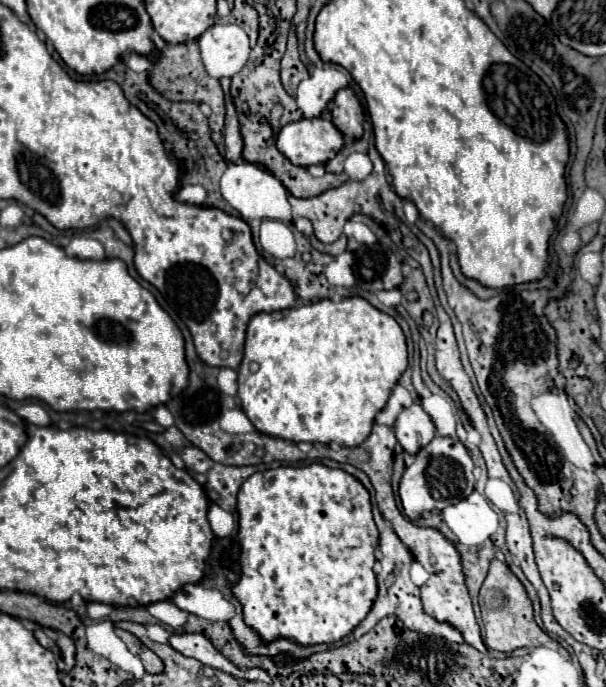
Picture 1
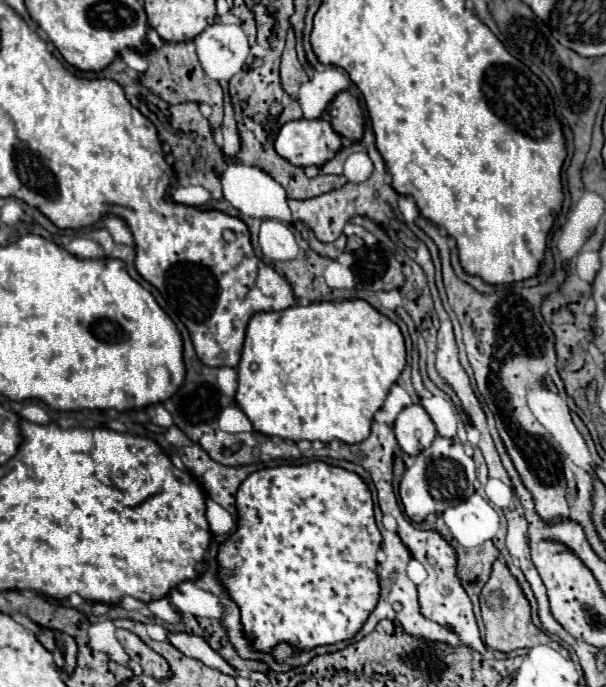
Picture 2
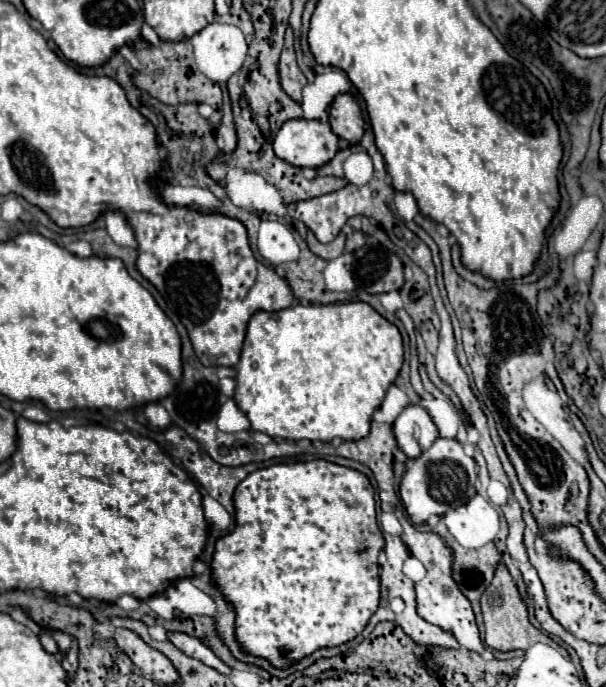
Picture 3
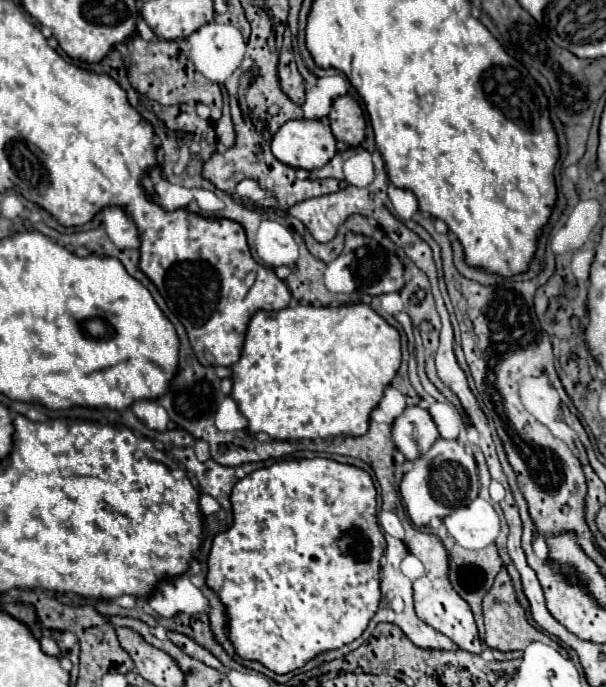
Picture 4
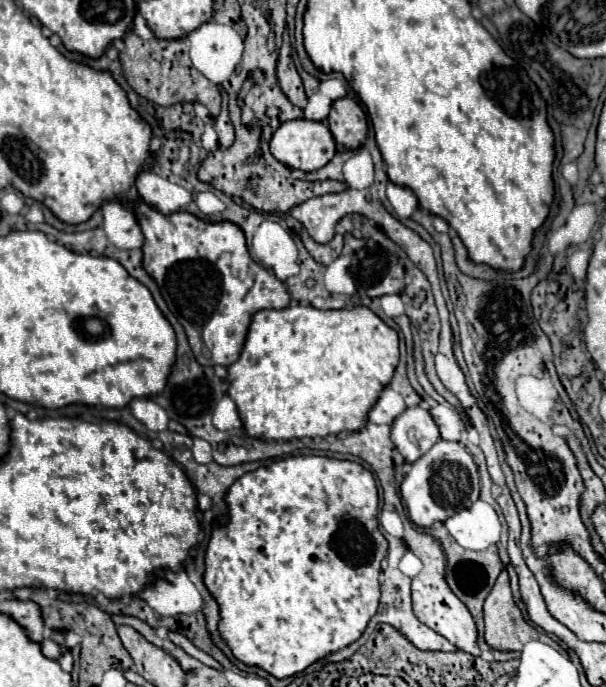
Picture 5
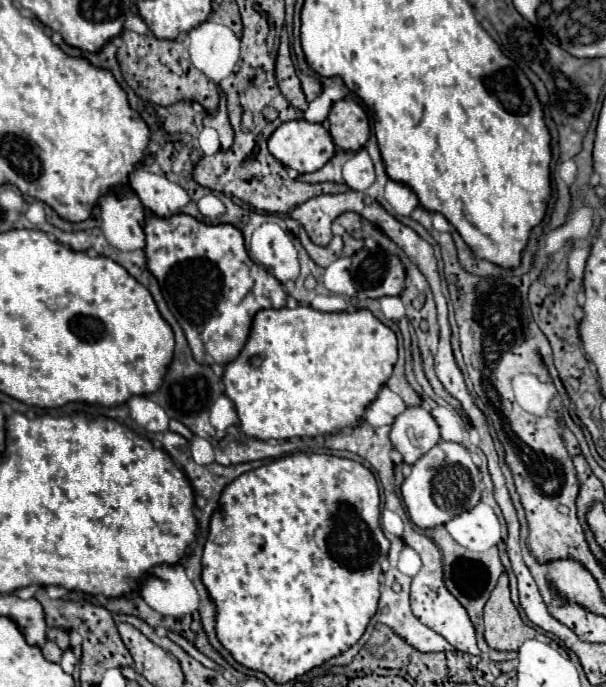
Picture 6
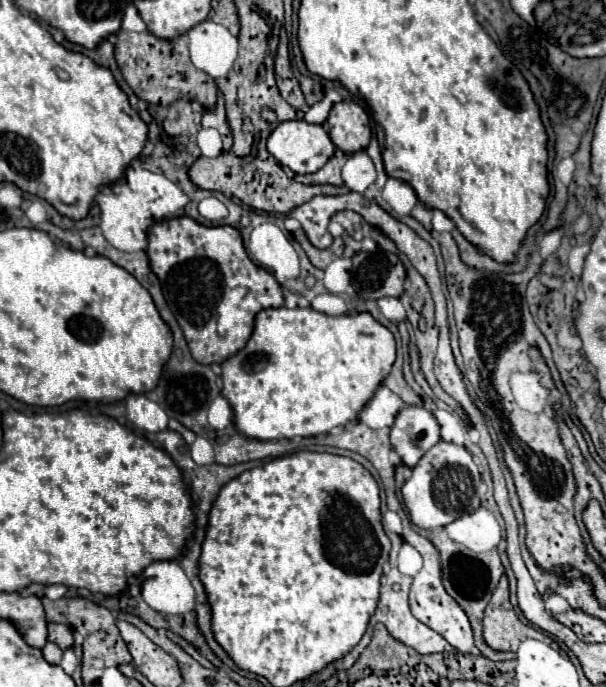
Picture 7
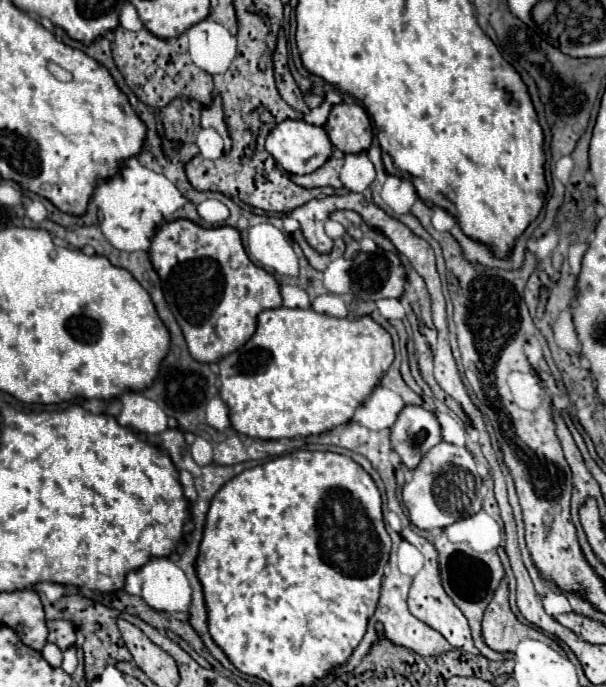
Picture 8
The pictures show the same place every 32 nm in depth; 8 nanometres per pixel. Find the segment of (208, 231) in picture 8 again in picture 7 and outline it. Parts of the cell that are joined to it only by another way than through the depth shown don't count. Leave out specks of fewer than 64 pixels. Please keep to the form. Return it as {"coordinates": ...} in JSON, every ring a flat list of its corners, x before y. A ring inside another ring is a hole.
{"coordinates":[[188,216,154,222,148,230,146,254,172,314,184,330,192,358,200,364,222,364,242,350,252,334,256,308,284,306,282,286,248,258,242,236,232,226,204,226],[220,306,236,306,236,312,218,312]]}

